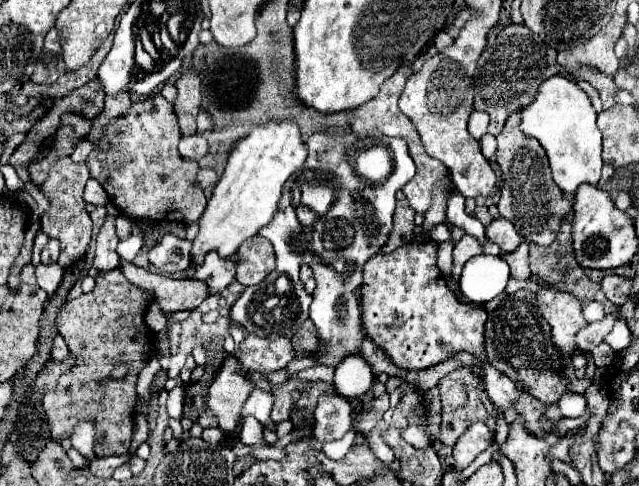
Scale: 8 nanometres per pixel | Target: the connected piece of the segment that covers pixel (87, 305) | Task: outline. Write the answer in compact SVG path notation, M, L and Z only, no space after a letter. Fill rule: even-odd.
M116 268L112 272L100 272L92 292L62 306L56 326L66 340L68 350L76 356L76 362L60 376L56 390L42 398L54 440L60 442L64 436L72 436L76 424L88 420L94 424L96 436L100 436L94 448L98 458L130 454L136 416L136 376L146 364L148 350L154 348L154 332L144 324L144 312L150 298L150 292L132 286ZM120 362L128 362L130 372L122 380L110 380L112 368Z

